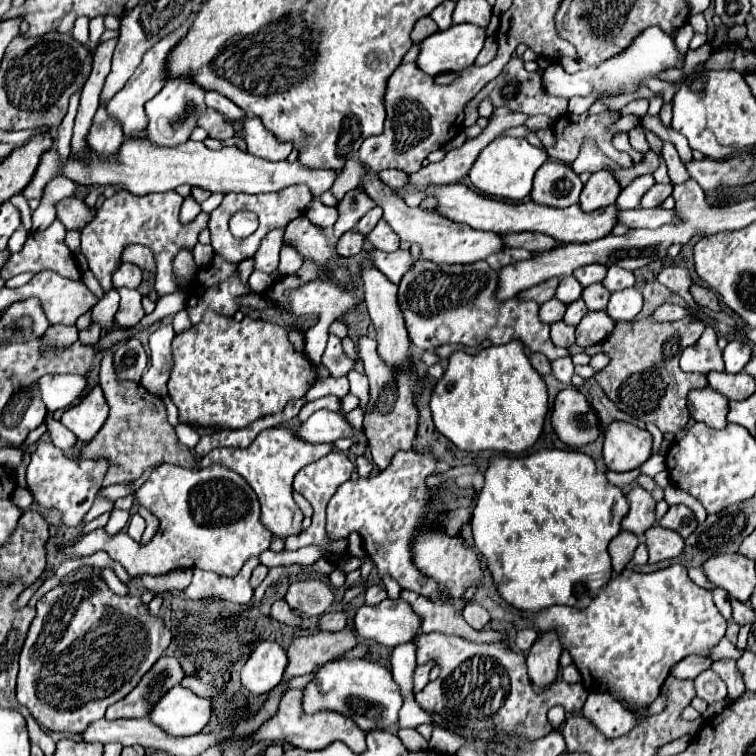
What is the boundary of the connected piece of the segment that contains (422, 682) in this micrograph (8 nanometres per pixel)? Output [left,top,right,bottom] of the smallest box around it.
[412,663,434,693]

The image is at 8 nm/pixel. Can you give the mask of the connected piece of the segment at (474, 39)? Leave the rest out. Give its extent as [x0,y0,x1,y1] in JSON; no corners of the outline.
[418,23,486,75]

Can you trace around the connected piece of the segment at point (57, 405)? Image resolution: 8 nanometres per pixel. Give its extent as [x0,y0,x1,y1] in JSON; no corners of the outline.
[36,375,86,411]

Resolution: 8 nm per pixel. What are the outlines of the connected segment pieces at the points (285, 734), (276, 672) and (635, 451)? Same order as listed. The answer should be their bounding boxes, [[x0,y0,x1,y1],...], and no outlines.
[[254,689,366,753],[242,641,286,695],[602,421,652,471]]

